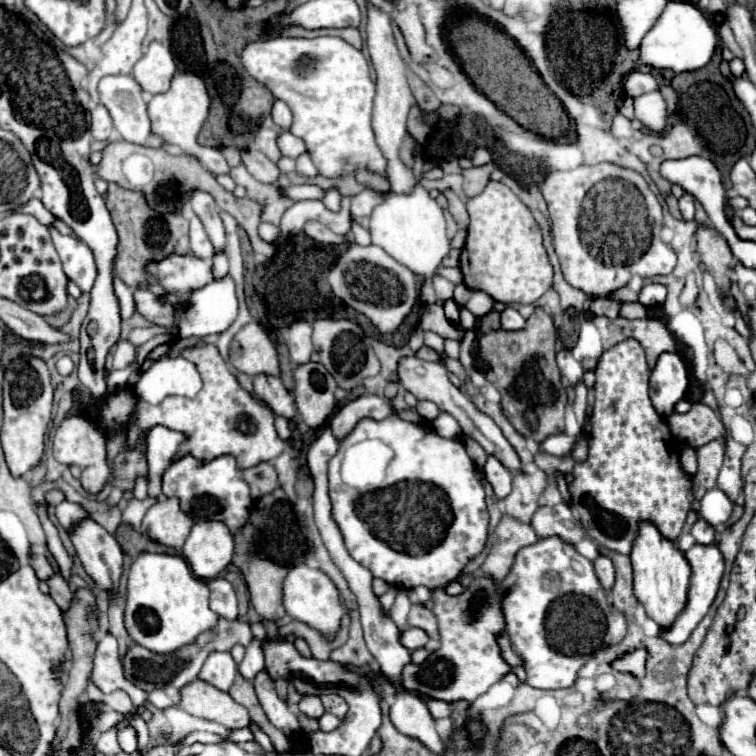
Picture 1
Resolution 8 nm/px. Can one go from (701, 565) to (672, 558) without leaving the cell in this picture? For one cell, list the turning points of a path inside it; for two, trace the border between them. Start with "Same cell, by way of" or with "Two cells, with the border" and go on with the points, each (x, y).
Two cells, with the border (678, 616), (682, 614), (684, 607), (686, 607), (688, 589), (690, 588), (691, 567), (687, 562), (685, 553)

